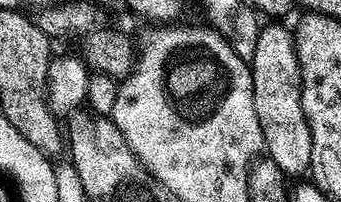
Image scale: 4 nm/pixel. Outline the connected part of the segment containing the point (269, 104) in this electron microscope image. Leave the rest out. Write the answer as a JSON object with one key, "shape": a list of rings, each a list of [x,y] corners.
{"shape":[[[281,23],[262,24],[259,39],[255,43],[255,55],[249,61],[249,70],[255,99],[255,115],[259,118],[259,127],[263,127],[264,152],[268,160],[274,161],[290,178],[297,177],[300,173],[308,174],[311,163],[311,131],[301,106],[301,72],[292,32],[288,28],[285,30]]]}

